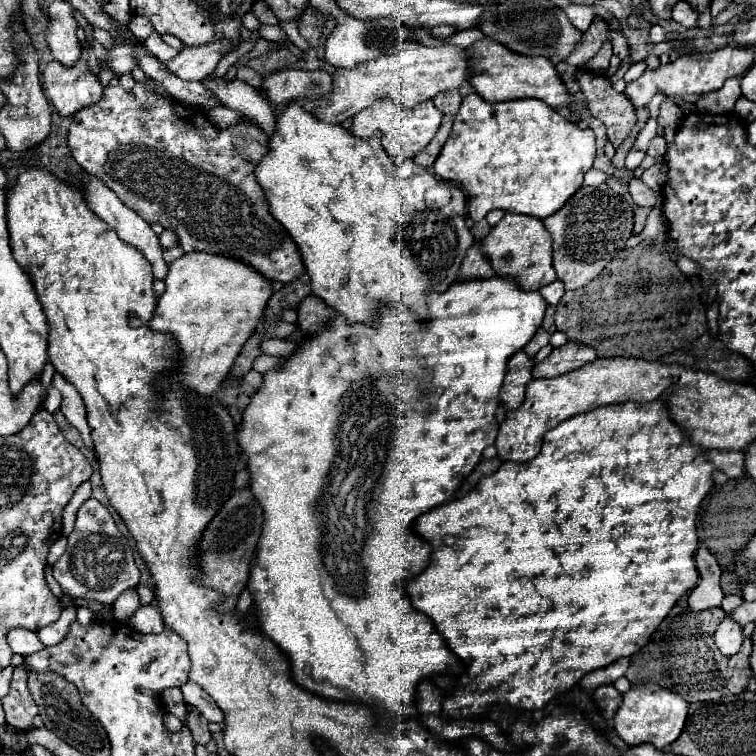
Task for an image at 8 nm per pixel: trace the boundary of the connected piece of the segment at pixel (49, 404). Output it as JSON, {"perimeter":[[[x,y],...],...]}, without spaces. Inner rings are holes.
{"perimeter":[[[50,387],[47,391],[43,407],[50,413],[54,413],[60,409],[62,401],[61,393],[54,387]]]}

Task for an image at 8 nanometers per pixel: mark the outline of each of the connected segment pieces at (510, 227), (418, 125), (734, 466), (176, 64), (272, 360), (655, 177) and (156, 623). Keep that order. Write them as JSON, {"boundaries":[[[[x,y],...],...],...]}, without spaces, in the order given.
{"boundaries":[[[[505,211],[503,219],[491,229],[491,233],[481,241],[483,253],[489,257],[495,273],[513,275],[523,289],[539,289],[557,279],[551,263],[551,235],[543,221],[531,215],[519,215]]],[[[383,97],[353,117],[353,133],[361,137],[371,137],[375,131],[381,131],[383,149],[389,153],[393,163],[401,163],[409,157],[415,157],[415,153],[421,151],[433,139],[435,131],[441,125],[441,117],[443,115],[433,105],[433,101],[423,101],[413,109],[403,109],[403,107],[397,107],[397,103],[391,101],[389,97]]],[[[709,451],[709,461],[713,461],[713,465],[723,471],[727,477],[745,477],[745,455],[743,453],[731,453],[731,451]]],[[[211,41],[197,47],[185,47],[167,63],[167,69],[185,81],[201,81],[211,75],[221,57],[231,53],[231,41]]],[[[259,355],[259,357],[255,359],[255,363],[253,363],[253,369],[255,369],[255,371],[259,371],[259,373],[263,373],[263,371],[269,371],[269,369],[277,367],[279,363],[281,363],[281,359],[279,359],[279,357],[269,357],[269,355]]],[[[665,159],[655,163],[655,165],[651,165],[649,169],[645,169],[643,175],[641,175],[641,181],[647,187],[651,187],[655,193],[661,193],[663,185],[667,183],[667,163],[665,163]]],[[[141,605],[137,613],[129,619],[129,623],[139,631],[139,633],[161,633],[165,629],[163,619],[159,609],[151,605]]]]}

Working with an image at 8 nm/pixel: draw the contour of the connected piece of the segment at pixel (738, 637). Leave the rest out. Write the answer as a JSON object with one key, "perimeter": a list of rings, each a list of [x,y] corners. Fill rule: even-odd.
{"perimeter":[[[727,615],[715,631],[715,645],[723,655],[735,655],[743,643],[743,627]]]}

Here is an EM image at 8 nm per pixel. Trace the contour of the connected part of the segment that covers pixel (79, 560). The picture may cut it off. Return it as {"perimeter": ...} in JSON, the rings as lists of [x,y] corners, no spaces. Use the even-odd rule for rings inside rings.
{"perimeter":[[[91,497],[81,505],[77,511],[75,529],[67,539],[67,551],[53,565],[53,577],[65,595],[111,605],[123,591],[137,587],[139,569],[135,565],[131,545],[117,529],[111,513],[97,499]]]}

